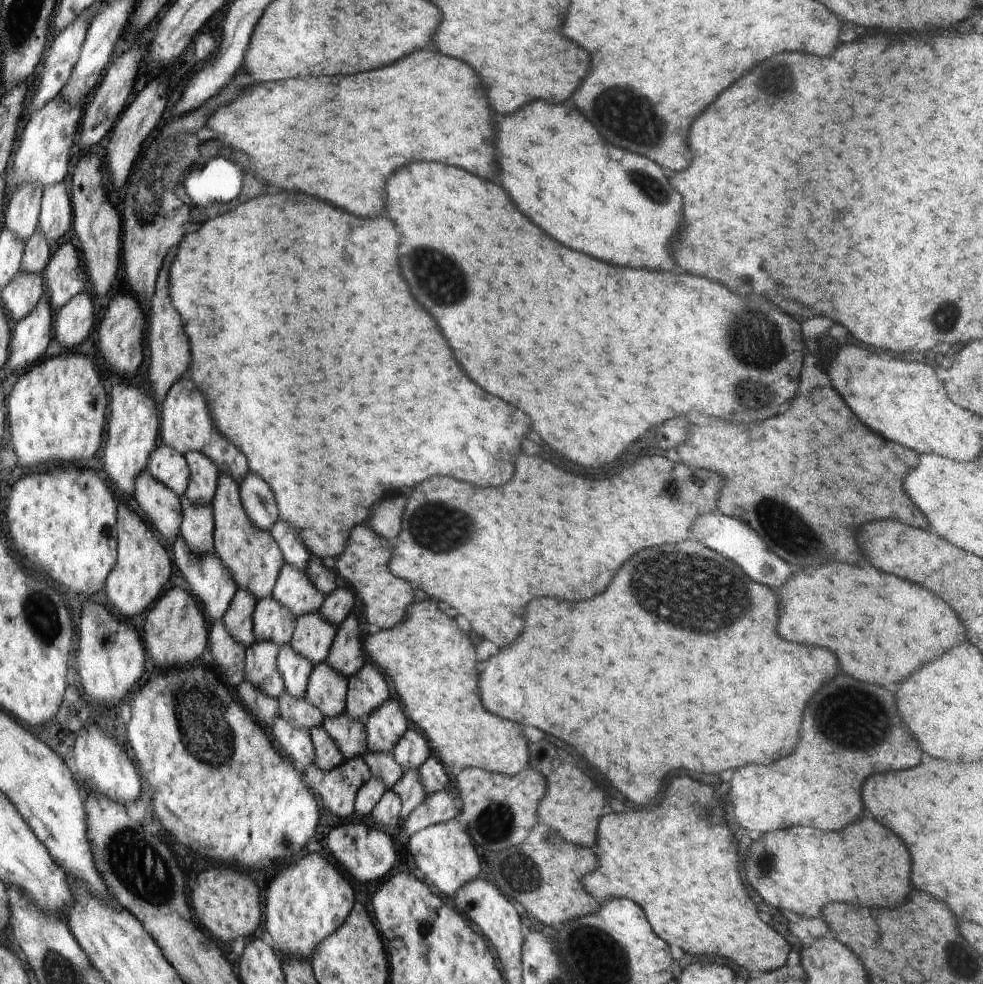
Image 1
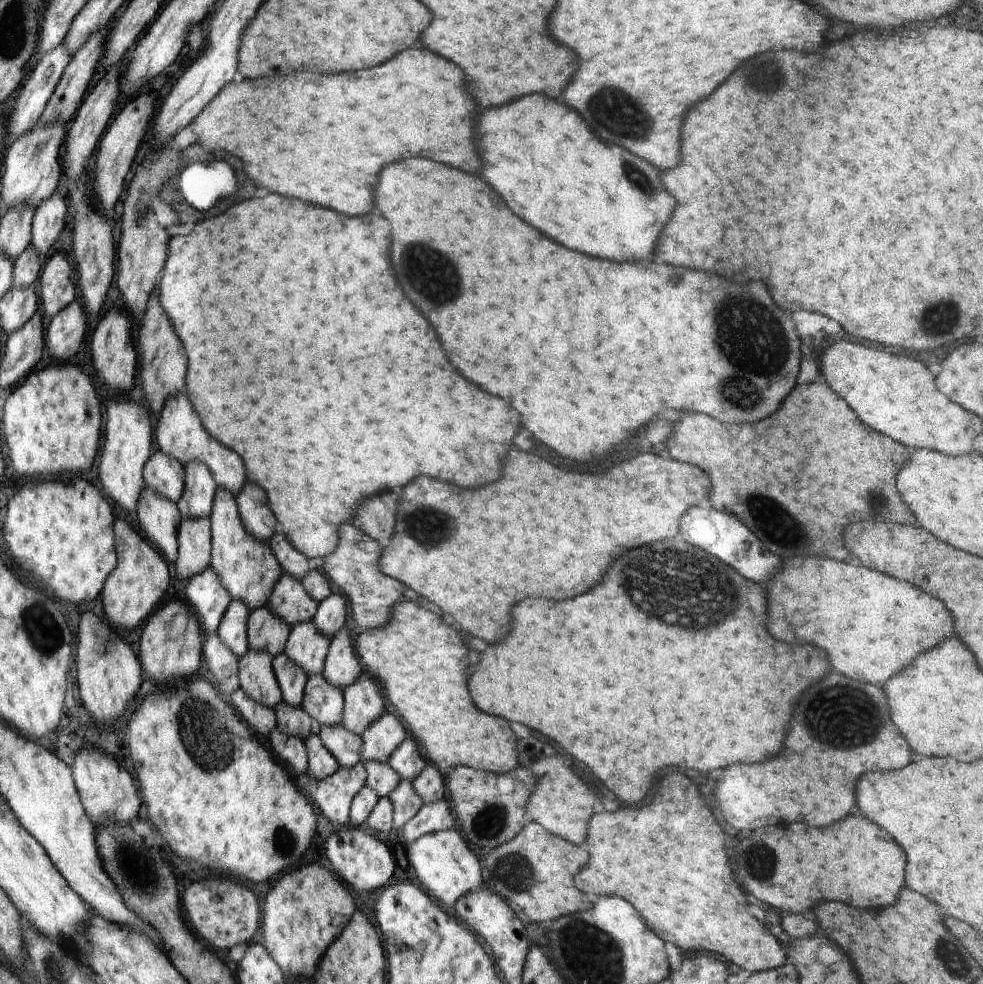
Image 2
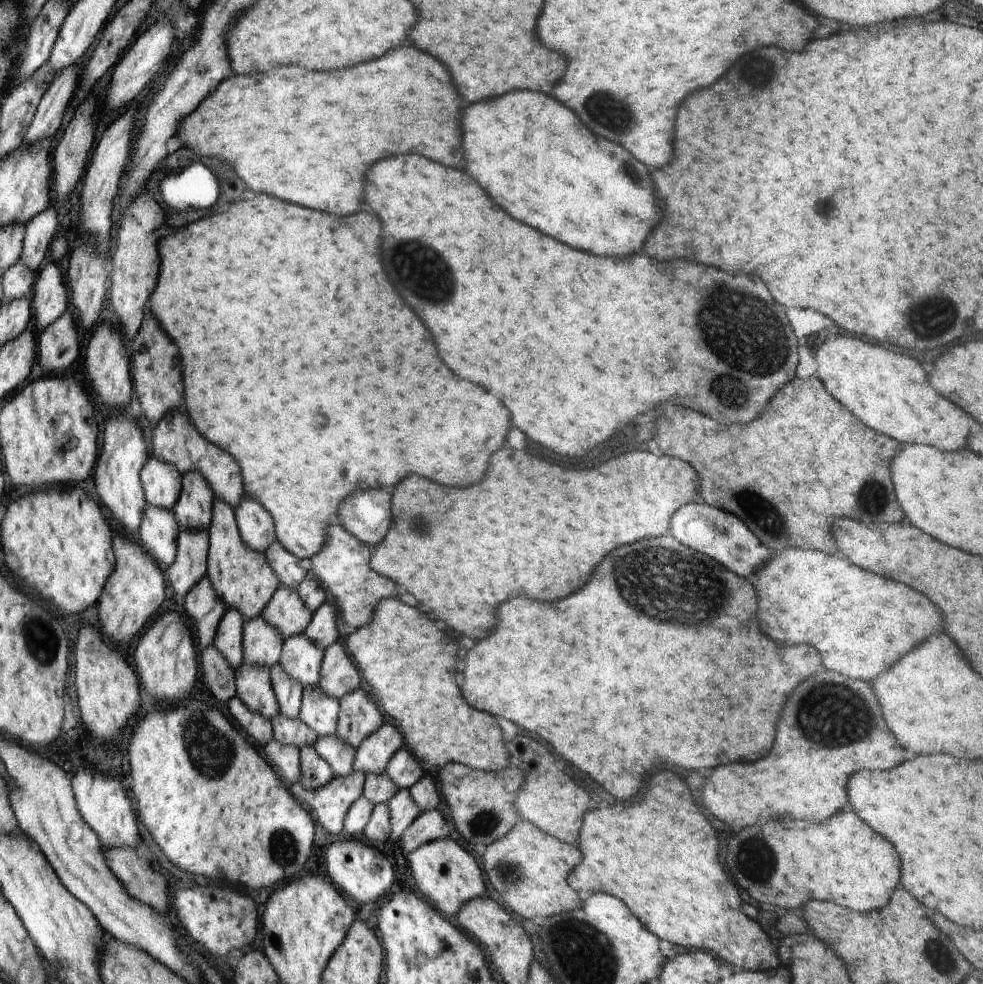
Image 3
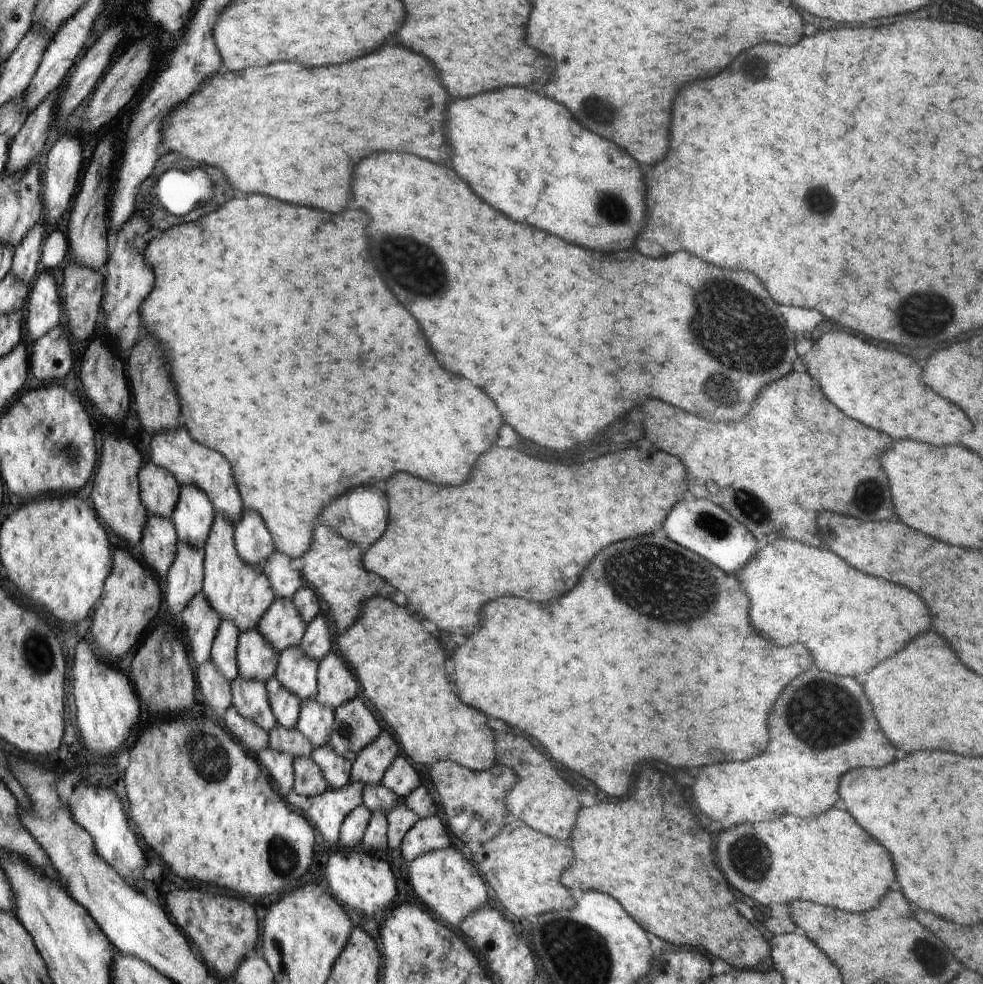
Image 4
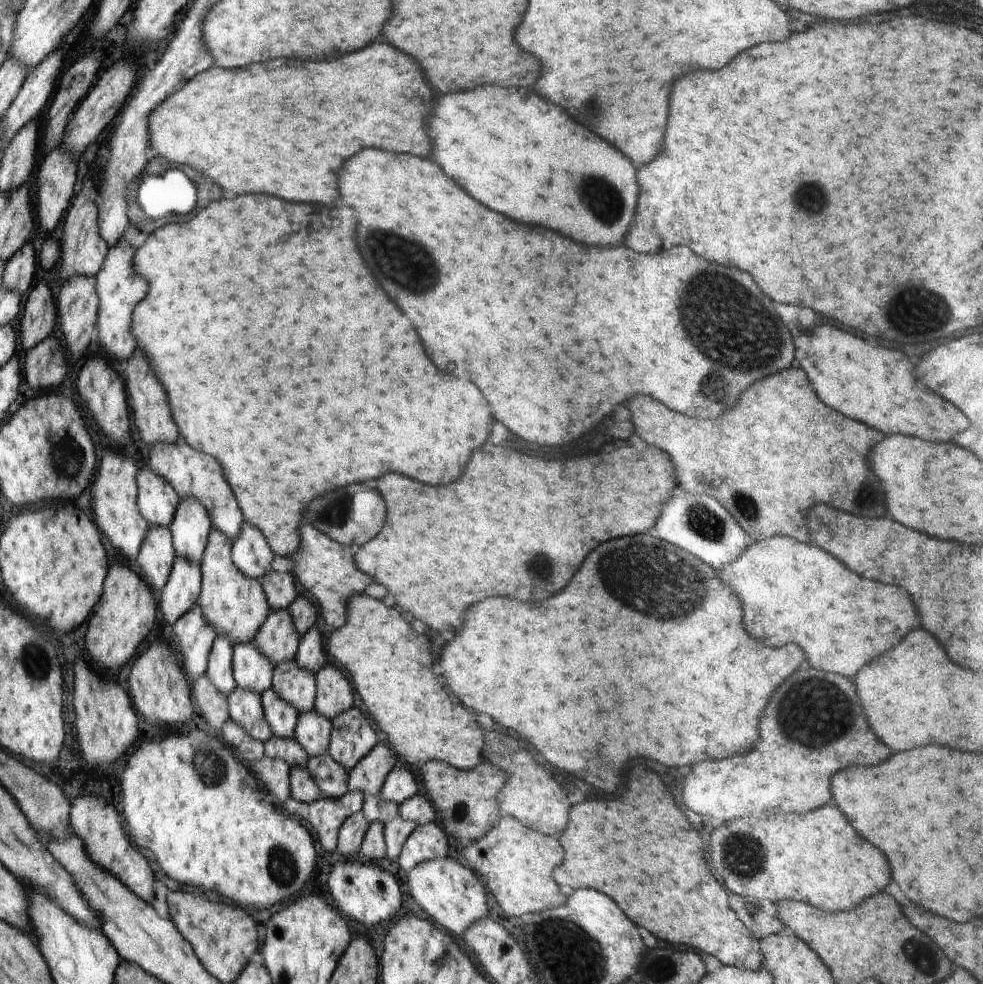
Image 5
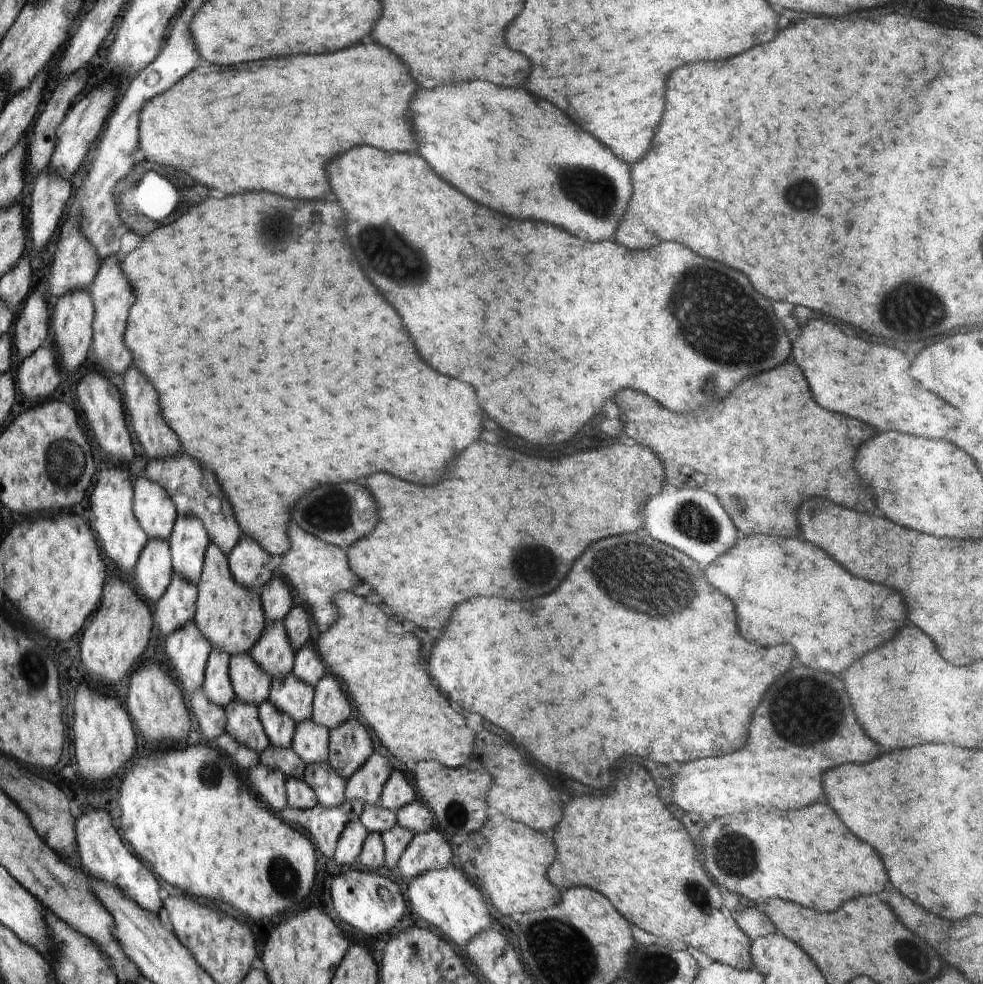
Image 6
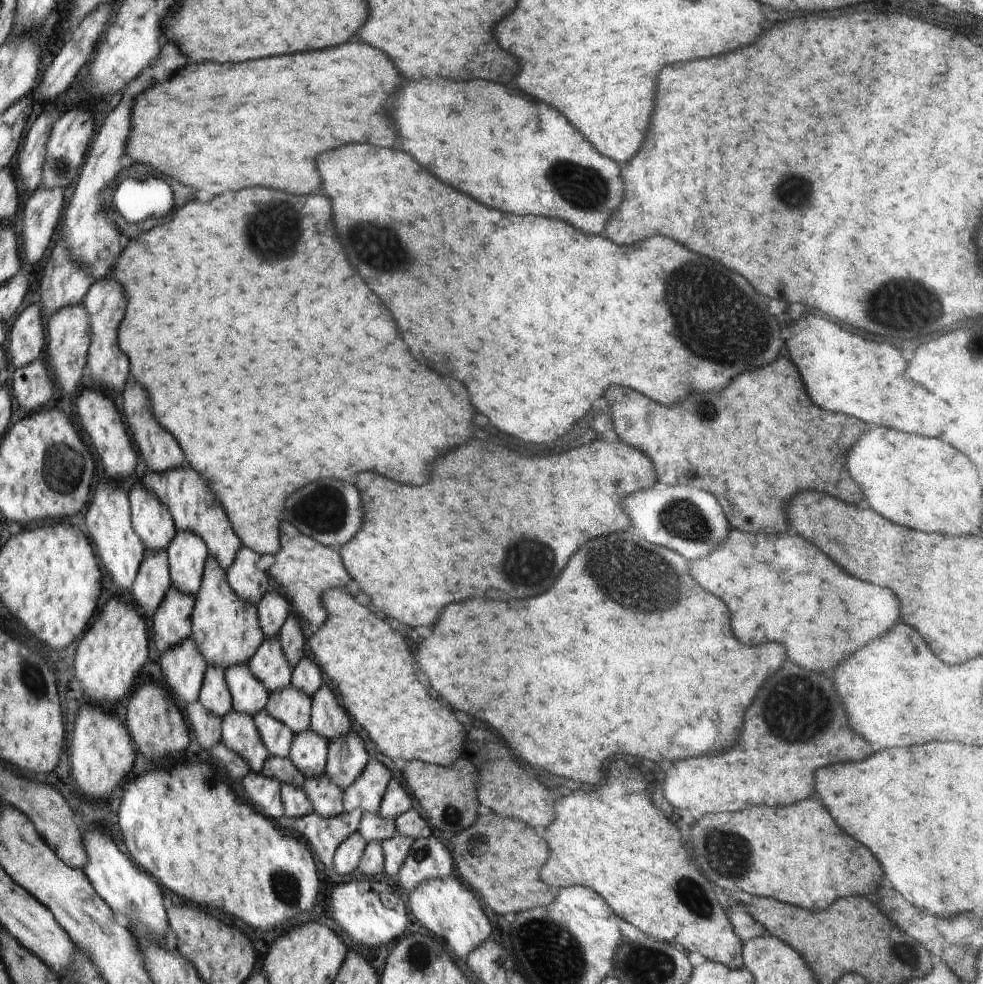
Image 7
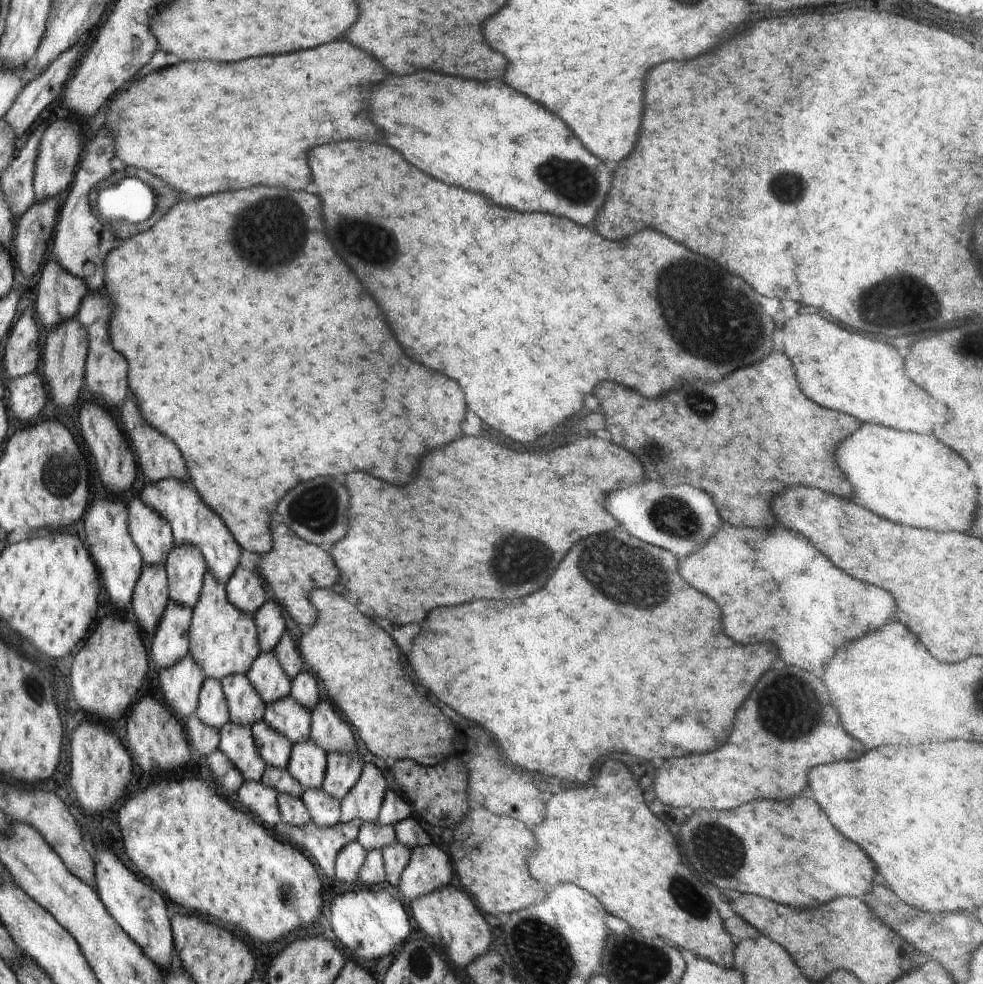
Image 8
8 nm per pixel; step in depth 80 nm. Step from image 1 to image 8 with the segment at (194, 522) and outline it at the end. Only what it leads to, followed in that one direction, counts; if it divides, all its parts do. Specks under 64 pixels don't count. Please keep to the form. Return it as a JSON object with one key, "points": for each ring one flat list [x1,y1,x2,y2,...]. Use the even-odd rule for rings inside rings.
{"points":[[168,601,151,642,155,670,173,665,189,652,189,630,194,608]]}

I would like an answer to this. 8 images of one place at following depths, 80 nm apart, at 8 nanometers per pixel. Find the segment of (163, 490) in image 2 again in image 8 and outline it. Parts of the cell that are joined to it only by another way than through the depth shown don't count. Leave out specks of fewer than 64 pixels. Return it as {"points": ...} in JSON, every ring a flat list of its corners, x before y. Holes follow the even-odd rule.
{"points":[[139,497,133,498,129,502,129,530,132,534,133,541,136,546,141,550,146,565,164,565,167,559,167,554,172,550,175,545,173,541,173,532,170,523,154,509,147,507,147,504]]}

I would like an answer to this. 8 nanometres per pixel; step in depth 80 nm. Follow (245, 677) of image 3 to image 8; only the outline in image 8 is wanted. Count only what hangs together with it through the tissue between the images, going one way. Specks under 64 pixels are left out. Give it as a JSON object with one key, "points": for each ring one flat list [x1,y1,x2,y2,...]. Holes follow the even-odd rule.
{"points":[[229,720,219,728,219,748,235,764,246,781,261,780,267,764,254,746,253,730]]}

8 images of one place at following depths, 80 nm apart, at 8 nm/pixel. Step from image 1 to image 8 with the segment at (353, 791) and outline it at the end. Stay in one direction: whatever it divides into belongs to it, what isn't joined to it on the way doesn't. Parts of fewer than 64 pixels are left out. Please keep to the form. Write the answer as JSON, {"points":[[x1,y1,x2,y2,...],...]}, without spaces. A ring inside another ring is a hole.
{"points":[[353,818,345,823,321,827,312,821,296,826,279,821,274,829,286,841,308,851,326,877,334,879,336,857,346,843,357,840,361,823,359,818]]}

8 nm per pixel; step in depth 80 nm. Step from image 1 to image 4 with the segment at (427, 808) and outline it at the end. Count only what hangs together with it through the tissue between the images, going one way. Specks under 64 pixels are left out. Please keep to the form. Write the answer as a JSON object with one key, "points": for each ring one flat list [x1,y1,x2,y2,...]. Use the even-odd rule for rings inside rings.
{"points":[[438,815,419,818,402,839,400,851,410,864,420,853,441,849,450,845,450,838]]}

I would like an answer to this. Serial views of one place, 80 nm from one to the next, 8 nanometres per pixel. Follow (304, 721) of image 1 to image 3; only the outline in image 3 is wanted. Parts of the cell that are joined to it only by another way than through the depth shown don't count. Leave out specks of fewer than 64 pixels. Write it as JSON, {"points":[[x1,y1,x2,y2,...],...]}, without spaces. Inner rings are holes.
{"points":[[279,712,271,718,273,738,283,745,294,745,298,748,315,743,317,734,299,717,287,717]]}

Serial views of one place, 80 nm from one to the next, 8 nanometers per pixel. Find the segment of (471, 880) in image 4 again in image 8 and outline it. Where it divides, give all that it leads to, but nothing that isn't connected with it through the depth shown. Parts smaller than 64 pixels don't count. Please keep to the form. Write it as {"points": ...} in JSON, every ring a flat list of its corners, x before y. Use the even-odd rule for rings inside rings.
{"points":[[454,885,418,895,411,900,412,916,424,930,436,948,442,950,447,960,458,966,468,966,475,958,489,950,490,927,482,912,476,908,474,900,461,888]]}

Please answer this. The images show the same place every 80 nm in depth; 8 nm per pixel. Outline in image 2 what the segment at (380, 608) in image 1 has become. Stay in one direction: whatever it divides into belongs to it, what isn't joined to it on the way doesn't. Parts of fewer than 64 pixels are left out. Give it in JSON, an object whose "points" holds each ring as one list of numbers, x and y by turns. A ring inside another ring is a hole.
{"points":[[353,522,339,527,340,542,334,553,324,557,324,572,332,582,335,591,339,591,350,602,352,618,360,628,375,629,387,624,396,603,404,598,406,586,395,578,385,575,379,567,383,546,359,529]]}

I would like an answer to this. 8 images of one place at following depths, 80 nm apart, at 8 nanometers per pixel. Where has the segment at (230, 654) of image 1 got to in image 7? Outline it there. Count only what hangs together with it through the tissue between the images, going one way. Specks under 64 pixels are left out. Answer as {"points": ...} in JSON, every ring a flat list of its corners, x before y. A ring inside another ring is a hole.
{"points":[[198,699,185,705,194,734,204,749,221,740,221,718,211,713]]}

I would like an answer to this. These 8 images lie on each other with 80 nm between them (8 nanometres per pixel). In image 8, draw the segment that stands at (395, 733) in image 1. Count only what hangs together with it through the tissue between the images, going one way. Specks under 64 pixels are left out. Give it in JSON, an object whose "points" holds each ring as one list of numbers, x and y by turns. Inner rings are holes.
{"points":[[364,763,358,782,341,800,340,823,359,818,374,824,387,791,386,777,373,763]]}

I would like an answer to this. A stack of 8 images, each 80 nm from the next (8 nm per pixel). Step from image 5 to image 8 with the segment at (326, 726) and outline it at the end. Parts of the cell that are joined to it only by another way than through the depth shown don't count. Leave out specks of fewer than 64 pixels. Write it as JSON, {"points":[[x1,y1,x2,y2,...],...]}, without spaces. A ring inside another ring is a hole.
{"points":[[310,738,292,744,286,767,304,789,321,788,327,769,327,752]]}

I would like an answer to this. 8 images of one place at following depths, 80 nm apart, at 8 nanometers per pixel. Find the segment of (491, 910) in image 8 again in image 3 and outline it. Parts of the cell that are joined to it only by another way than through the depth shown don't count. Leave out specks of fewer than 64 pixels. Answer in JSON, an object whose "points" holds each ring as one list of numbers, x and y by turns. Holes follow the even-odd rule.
{"points":[[526,820,518,821,502,840,489,844,481,857,484,870,494,886,493,891,496,890,516,914,526,919,534,920,534,916,546,918,579,909,584,904,567,881,568,875,580,864,580,850]]}

